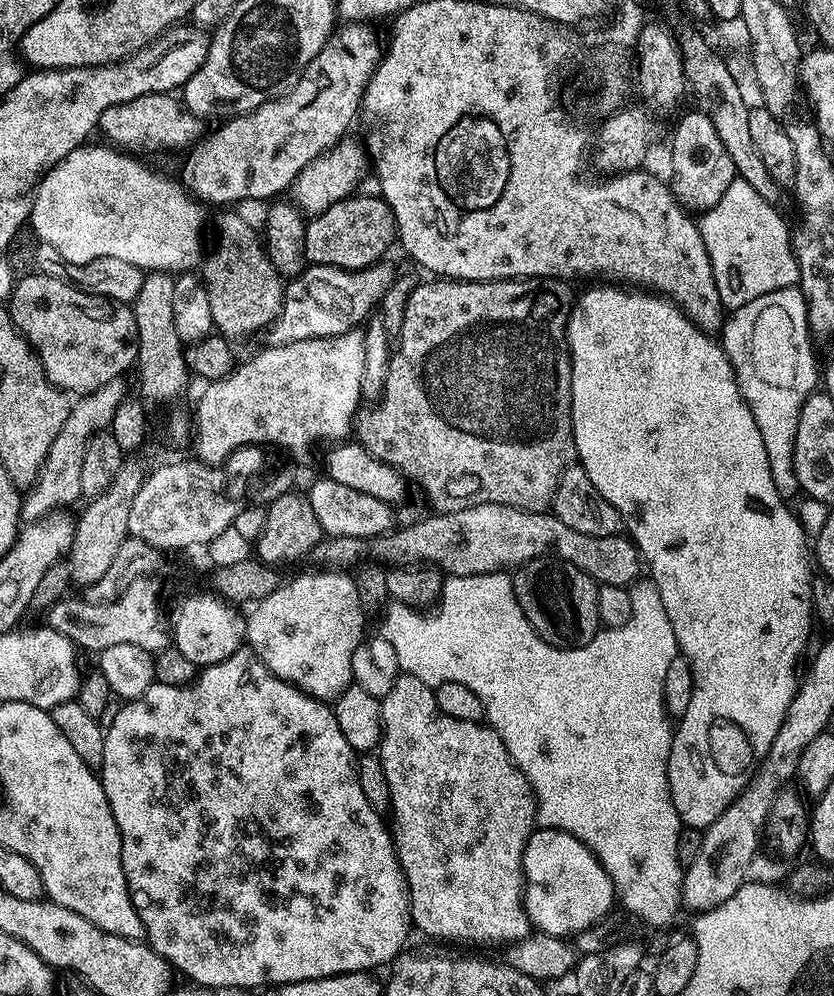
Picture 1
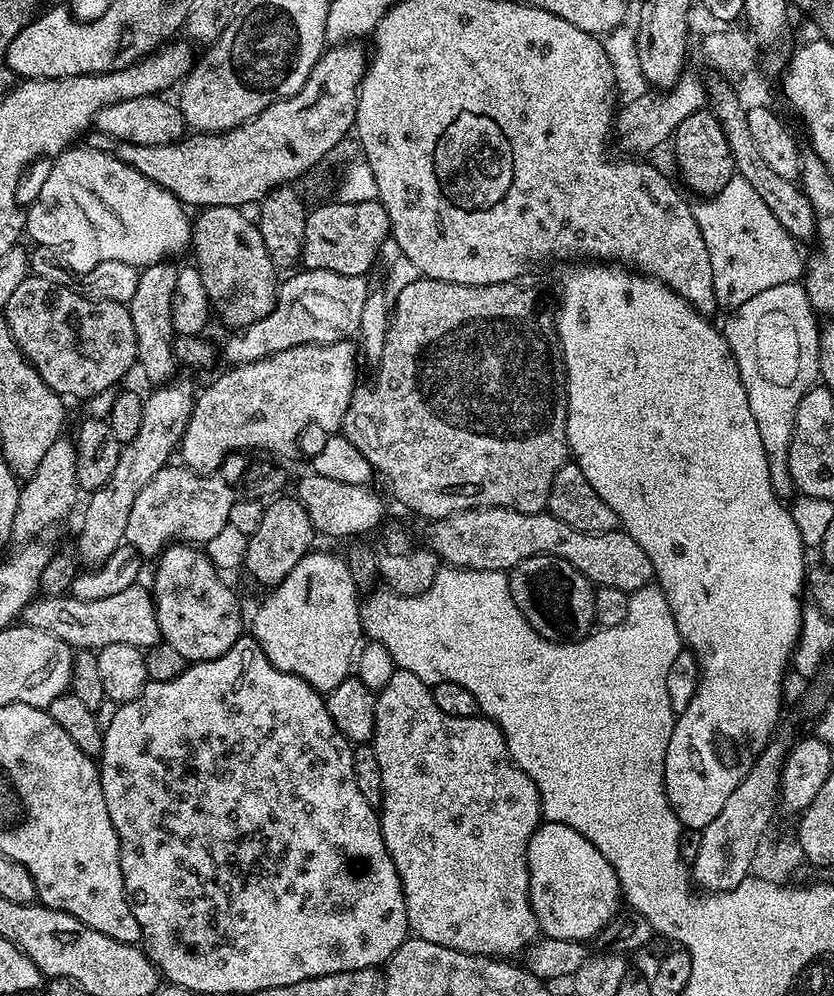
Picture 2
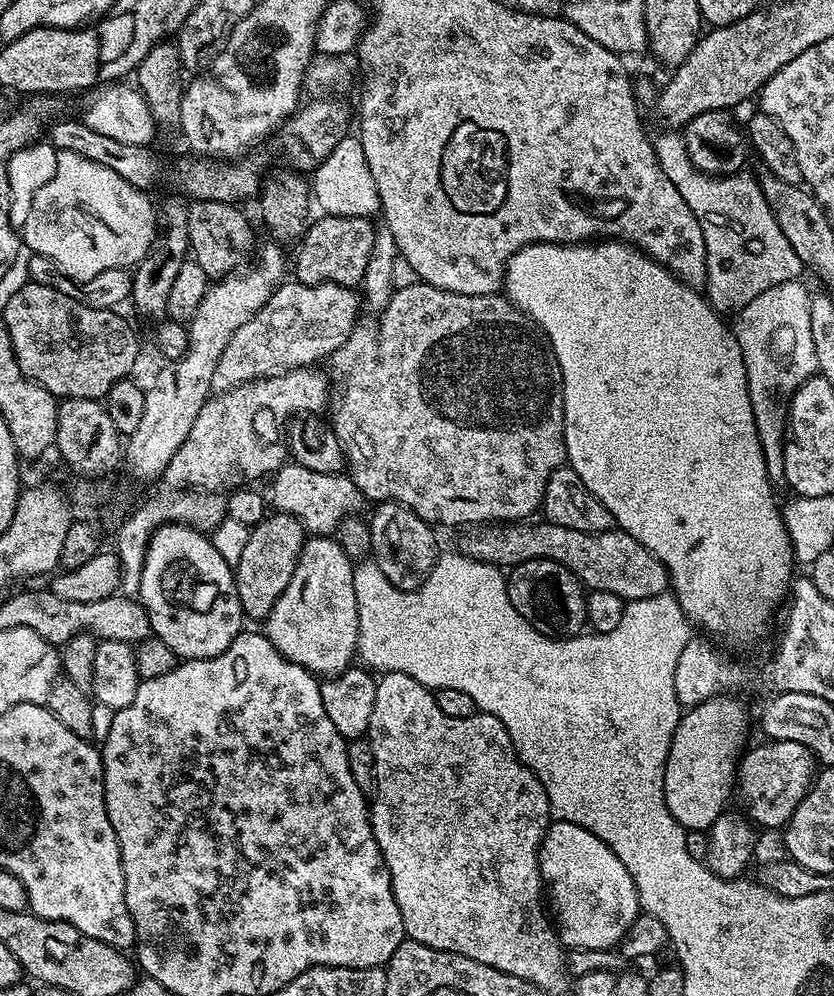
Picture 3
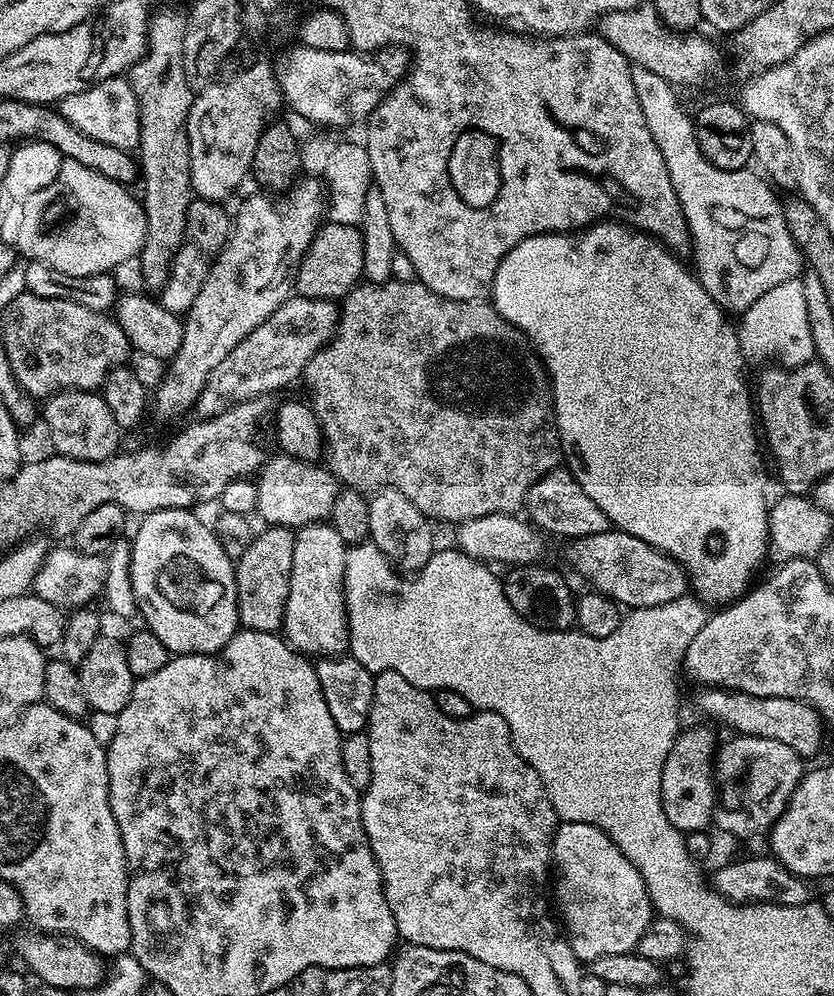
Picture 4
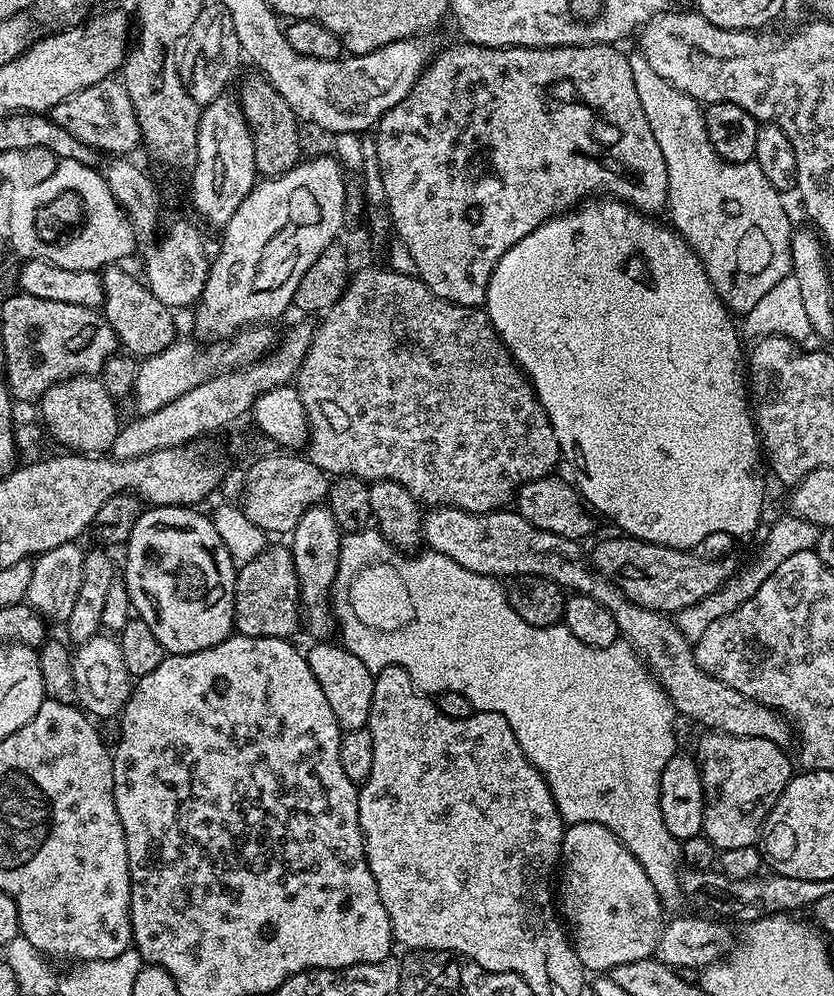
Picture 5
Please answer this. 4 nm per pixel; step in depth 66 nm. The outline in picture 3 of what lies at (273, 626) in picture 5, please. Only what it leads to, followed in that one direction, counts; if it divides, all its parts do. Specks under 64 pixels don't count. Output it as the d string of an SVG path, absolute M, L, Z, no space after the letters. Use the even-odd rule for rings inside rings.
M273 511L251 529L242 558L234 567L238 598L249 621L268 619L274 604L282 598L282 590L286 590L286 586L290 586L290 578L294 578L294 566L298 566L305 539L306 533L298 518L285 512Z

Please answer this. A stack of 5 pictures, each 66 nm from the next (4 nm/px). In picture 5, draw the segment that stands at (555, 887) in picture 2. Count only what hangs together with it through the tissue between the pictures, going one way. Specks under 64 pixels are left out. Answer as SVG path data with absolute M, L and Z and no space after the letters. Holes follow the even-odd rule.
M569 824L562 838L560 864L558 904L585 970L608 974L622 962L649 959L666 920L665 909L650 878L646 878L646 870L624 843L606 826Z

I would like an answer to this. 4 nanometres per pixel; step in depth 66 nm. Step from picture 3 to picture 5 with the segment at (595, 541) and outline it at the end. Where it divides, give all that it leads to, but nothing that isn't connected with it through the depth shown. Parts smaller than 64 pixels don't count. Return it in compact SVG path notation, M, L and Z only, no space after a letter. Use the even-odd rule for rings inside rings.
M615 534L590 552L590 564L601 576L614 582L630 602L646 610L675 614L702 602L710 594L724 587L733 575L734 567L728 560L707 560L704 556L682 548L671 548L633 536Z

